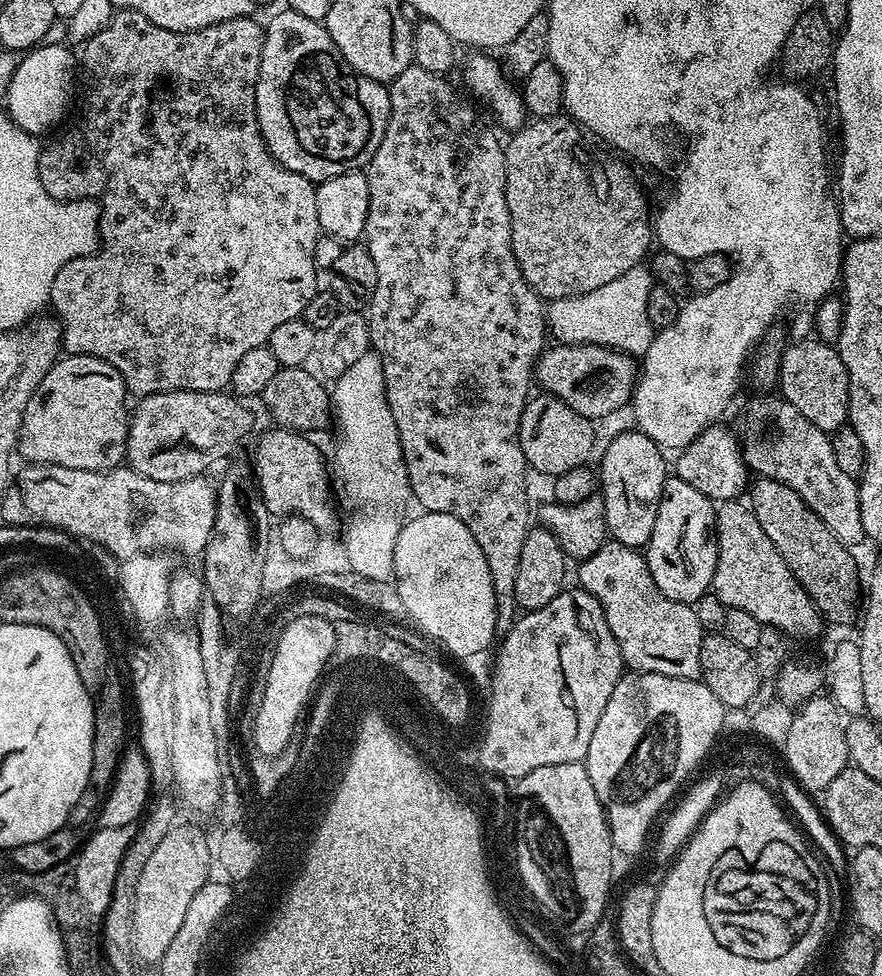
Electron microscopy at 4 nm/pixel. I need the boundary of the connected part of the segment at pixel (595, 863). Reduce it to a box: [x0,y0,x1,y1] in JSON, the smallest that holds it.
[514,763,614,924]

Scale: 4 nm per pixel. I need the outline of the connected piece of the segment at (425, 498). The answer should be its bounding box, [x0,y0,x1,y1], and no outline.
[362,63,546,634]

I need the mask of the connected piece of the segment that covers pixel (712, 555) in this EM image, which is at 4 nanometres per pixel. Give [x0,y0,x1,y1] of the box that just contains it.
[646,474,718,605]

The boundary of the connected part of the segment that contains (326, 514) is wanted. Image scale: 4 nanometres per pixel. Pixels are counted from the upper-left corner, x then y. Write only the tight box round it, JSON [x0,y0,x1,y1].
[251,426,332,525]

